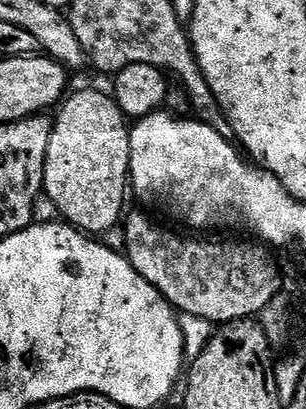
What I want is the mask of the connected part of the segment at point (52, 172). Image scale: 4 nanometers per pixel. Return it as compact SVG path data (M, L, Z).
M81 90L70 93L62 103L59 116L54 119L45 159L44 193L61 212L64 221L82 232L101 236L109 231L124 215L125 200L129 195L130 136L127 118L114 97L99 90Z

